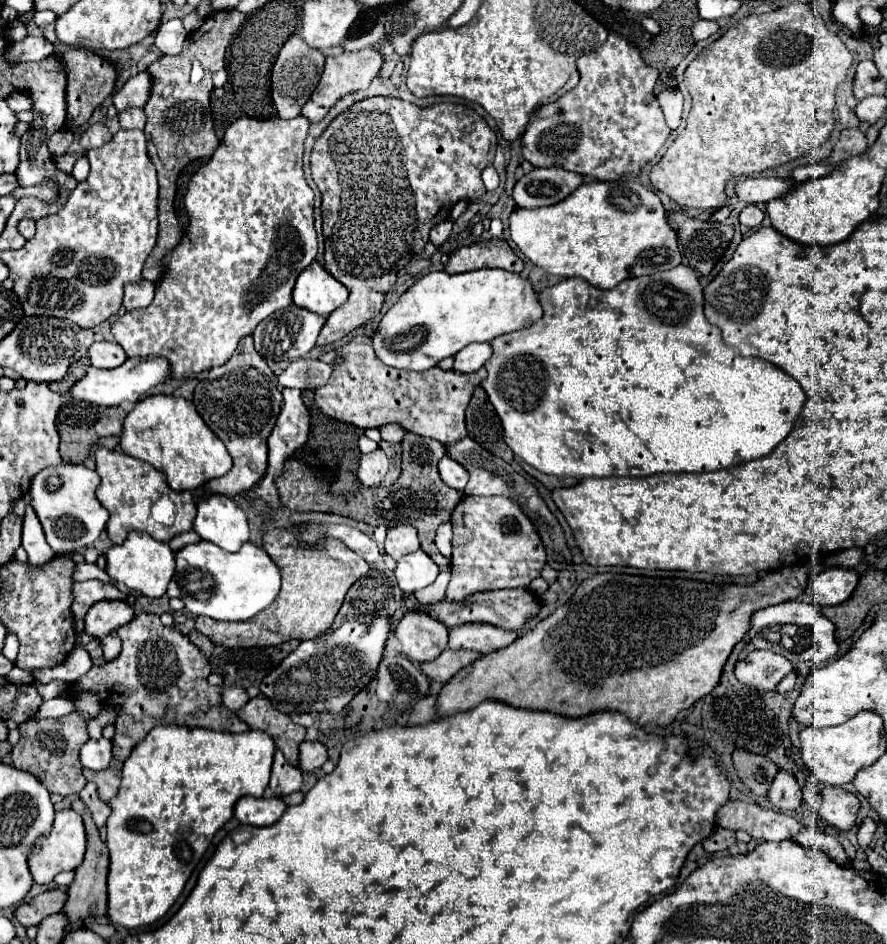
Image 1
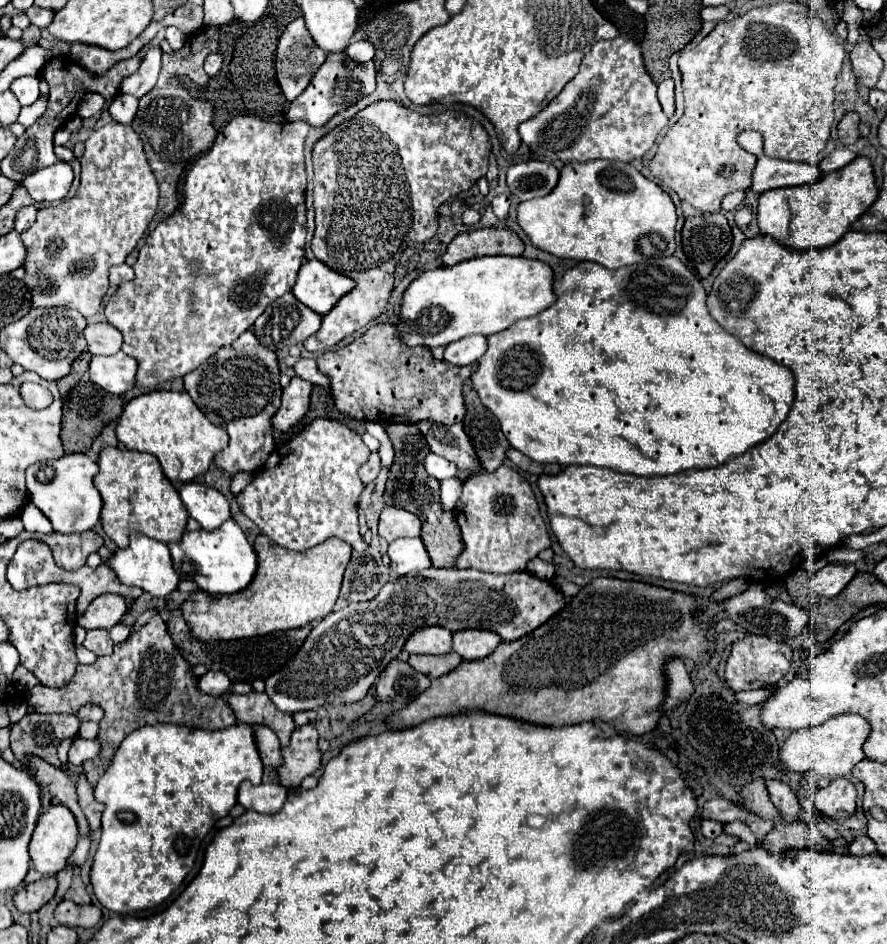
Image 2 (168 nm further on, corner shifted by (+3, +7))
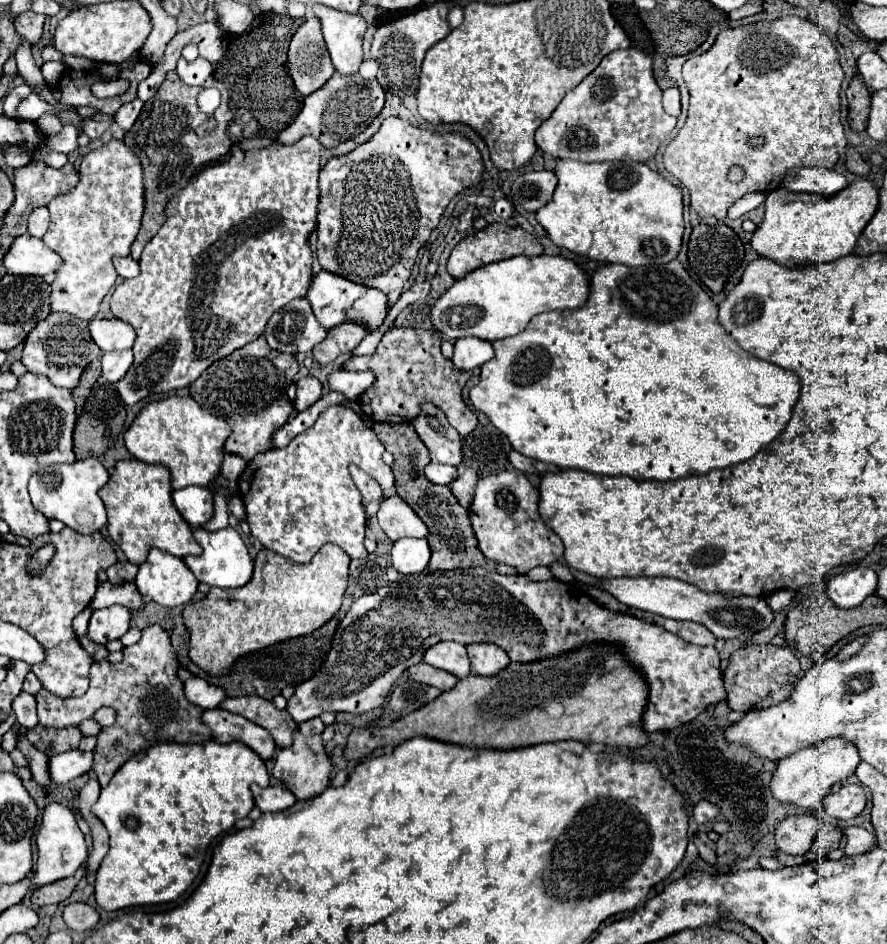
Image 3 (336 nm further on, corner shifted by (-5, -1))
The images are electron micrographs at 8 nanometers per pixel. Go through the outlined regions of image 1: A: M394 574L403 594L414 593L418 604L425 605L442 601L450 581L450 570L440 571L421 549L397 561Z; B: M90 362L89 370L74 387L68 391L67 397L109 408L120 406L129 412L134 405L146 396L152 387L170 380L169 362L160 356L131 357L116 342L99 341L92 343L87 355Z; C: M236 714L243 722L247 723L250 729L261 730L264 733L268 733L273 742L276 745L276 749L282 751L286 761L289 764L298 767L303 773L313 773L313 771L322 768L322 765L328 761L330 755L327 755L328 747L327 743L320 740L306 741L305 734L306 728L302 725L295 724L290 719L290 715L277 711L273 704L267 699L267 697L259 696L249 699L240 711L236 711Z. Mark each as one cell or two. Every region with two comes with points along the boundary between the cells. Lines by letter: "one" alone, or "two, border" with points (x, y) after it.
A: two, border (440, 571), (434, 580), (414, 594)
B: two, border (127, 358), (120, 365), (112, 368), (90, 366)
C: two, border (304, 740), (298, 747), (298, 762), (296, 765)

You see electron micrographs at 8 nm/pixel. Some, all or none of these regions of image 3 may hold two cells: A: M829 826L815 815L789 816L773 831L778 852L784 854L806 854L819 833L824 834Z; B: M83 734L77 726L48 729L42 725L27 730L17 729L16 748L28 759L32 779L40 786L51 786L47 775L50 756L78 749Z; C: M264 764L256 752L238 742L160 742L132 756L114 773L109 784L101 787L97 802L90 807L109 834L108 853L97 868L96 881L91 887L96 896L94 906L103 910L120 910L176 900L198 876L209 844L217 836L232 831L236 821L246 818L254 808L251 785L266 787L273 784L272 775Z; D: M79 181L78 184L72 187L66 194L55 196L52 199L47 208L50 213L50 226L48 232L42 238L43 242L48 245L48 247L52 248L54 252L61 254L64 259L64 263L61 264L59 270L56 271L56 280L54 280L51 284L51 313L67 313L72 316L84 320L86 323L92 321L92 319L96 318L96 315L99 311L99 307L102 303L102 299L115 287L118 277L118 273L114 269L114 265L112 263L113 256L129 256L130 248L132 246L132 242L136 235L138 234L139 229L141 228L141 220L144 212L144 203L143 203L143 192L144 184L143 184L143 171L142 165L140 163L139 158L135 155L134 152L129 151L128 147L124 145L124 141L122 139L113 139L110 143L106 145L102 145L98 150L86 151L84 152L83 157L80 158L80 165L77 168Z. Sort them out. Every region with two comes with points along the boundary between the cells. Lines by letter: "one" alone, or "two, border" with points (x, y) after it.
A: one
B: two, border (25, 730), (25, 737), (48, 757)
C: one
D: one

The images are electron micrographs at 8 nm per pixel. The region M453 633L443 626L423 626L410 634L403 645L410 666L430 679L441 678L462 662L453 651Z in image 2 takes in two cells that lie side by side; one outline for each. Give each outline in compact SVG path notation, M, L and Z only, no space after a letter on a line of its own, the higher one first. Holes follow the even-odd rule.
M423 626L410 634L403 645L403 652L409 655L441 655L453 651L453 633L443 626Z
M450 651L441 655L409 655L407 661L417 672L435 679L452 672L462 662L462 656Z

